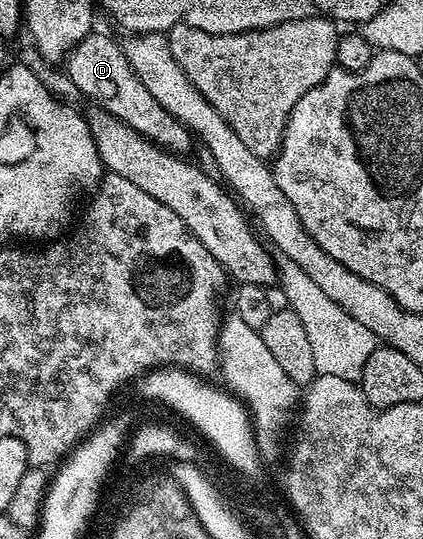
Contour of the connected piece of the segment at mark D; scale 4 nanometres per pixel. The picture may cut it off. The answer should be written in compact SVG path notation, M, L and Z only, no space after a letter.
M92 31L87 37L81 39L65 58L67 77L75 84L79 93L84 93L92 102L92 106L104 109L109 115L121 119L133 131L140 133L145 140L168 153L187 155L193 142L193 134L186 129L176 117L169 115L153 95L149 95L149 87L137 79L133 67L129 67L124 46L119 45L111 37L103 33Z

